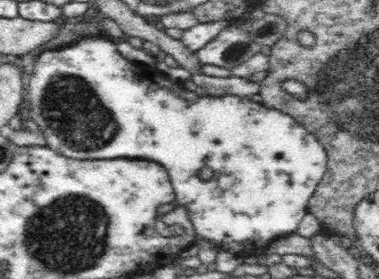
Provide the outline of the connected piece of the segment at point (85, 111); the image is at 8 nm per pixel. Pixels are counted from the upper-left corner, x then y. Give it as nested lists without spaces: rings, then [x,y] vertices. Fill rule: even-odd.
[[[85,36],[73,44],[67,44],[67,46],[44,49],[37,56],[33,66],[35,68],[27,74],[25,81],[30,120],[37,124],[52,150],[75,160],[87,160],[87,158],[149,158],[151,162],[155,162],[155,160],[161,162],[161,166],[167,168],[166,171],[169,173],[174,188],[175,204],[187,208],[188,216],[198,233],[197,238],[205,237],[213,240],[219,246],[219,250],[233,251],[243,258],[261,255],[263,248],[275,239],[295,233],[299,223],[308,213],[309,199],[317,190],[317,186],[326,172],[328,155],[322,143],[316,137],[313,138],[313,134],[292,116],[267,108],[261,103],[253,102],[246,96],[233,94],[198,96],[193,91],[184,88],[179,81],[173,81],[167,76],[146,76],[145,71],[140,70],[135,63],[133,64],[133,61],[121,54],[117,48],[117,40],[109,40],[105,36]],[[221,176],[231,178],[229,186],[219,184]]]

